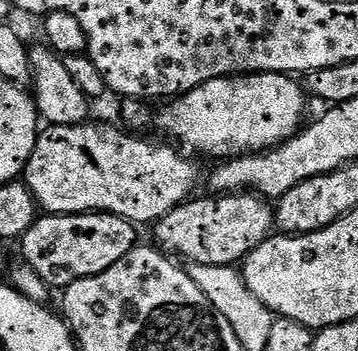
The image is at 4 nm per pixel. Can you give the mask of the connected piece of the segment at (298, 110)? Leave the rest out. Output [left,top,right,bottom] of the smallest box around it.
[161,72,306,158]

